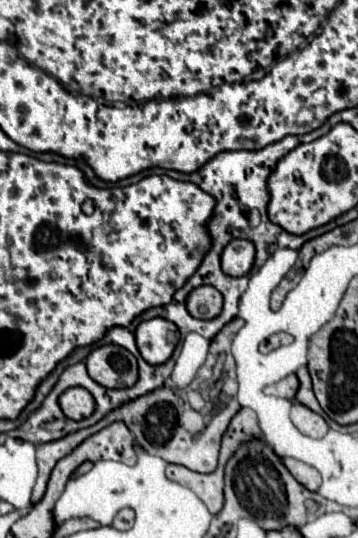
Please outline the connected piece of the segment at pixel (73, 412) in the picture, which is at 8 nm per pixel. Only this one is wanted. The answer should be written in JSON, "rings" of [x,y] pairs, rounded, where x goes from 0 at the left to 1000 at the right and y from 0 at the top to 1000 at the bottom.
{"rings":[[[204,719],[187,723],[170,738],[165,738],[165,753],[182,768],[182,775],[204,779],[204,783],[226,783],[237,775],[254,775],[265,764],[265,742],[260,734],[232,723],[232,719]]]}

